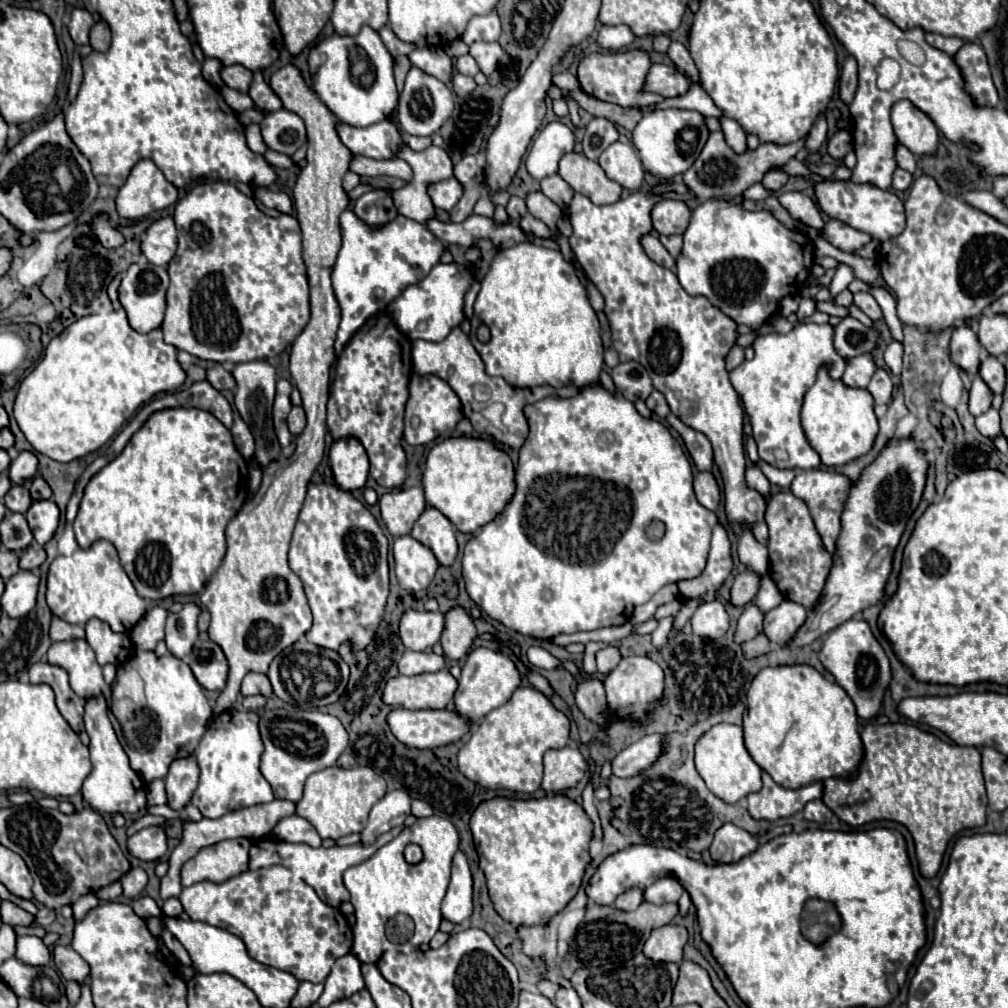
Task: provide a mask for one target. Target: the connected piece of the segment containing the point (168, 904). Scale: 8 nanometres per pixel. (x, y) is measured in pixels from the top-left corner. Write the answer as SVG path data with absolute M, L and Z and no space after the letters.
M167 899L161 909L163 909L163 915L169 915L169 917L179 917L183 913L183 907L177 899Z

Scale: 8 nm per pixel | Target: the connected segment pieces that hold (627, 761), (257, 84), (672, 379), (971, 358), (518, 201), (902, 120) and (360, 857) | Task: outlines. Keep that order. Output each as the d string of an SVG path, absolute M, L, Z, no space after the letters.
M645 735L637 743L623 749L613 759L613 775L617 777L637 777L647 771L665 753L663 735Z
M255 79L251 89L249 89L249 97L255 101L255 105L261 109L261 111L277 111L283 107L281 99L275 97L273 89L263 81L263 79Z
M635 191L635 193L631 193L627 199L621 199L621 201L613 203L613 205L601 205L601 207L597 207L597 205L593 205L587 197L583 197L583 195L579 195L579 193L575 193L575 195L573 195L573 199L571 199L571 203L569 203L569 205L567 205L567 209L565 209L565 215L569 217L571 227L573 227L573 233L571 233L571 237L569 237L569 245L571 245L573 255L577 257L577 261L581 263L581 267L585 269L587 277L589 277L591 281L595 281L595 287L601 291L601 295L603 295L603 299L605 299L605 315L607 315L609 325L611 325L611 339L613 339L613 347L615 347L615 351L619 353L619 359L621 359L621 361L631 359L631 361L641 363L641 365L649 371L651 381L653 381L653 387L665 395L665 399L667 399L667 403L669 403L669 407L671 407L671 413L673 413L673 415L677 415L677 417L679 417L687 427L691 427L691 429L695 429L695 431L703 433L703 435L711 441L711 445L713 445L713 453L715 453L715 463L719 465L719 471L721 471L723 481L725 481L725 511L727 511L727 517L729 517L729 521L735 521L735 523L743 523L743 521L747 521L749 525L753 525L753 523L757 523L757 521L761 521L761 519L763 519L763 513L765 513L767 501L765 501L757 491L749 489L749 487L747 487L747 483L745 483L743 409L741 409L741 403L739 403L739 395L735 393L735 389L733 389L733 385L731 385L731 381L729 381L729 373L727 373L727 369L725 369L725 355L729 353L729 349L733 347L733 343L735 343L735 339L737 339L737 325L735 325L735 321L731 321L729 317L723 317L723 313L719 313L719 309L715 309L715 307L713 307L705 297L691 297L691 295L687 295L687 293L685 293L685 289L679 285L677 275L675 275L673 271L663 269L661 265L653 263L653 261L645 255L645 251L643 251L643 247L641 247L641 237L650 233L653 229L651 209L653 209L661 199L691 199L691 195L679 195L679 193L675 193L675 191L657 193L657 195L655 195L655 193L645 193L645 191Z
M959 325L953 329L951 335L951 359L957 367L961 367L969 375L979 373L981 365L981 345L975 333L967 325Z
M511 197L506 206L507 214L513 223L518 223L521 217L527 213L525 201L521 197Z
M903 99L891 107L891 125L897 141L915 155L937 151L939 131L931 117L917 109L911 101Z
M395 827L389 833L385 833L383 837L379 837L375 841L375 845L369 845L369 847L363 847L363 845L357 843L357 845L349 845L349 847L329 847L329 849L325 849L325 847L311 847L311 845L305 845L305 843L287 843L287 841L275 841L275 839L259 839L259 841L253 841L253 845L249 849L249 869L283 865L283 867L291 869L293 873L297 873L307 885L311 885L321 901L325 901L327 905L339 909L341 903L349 901L349 893L347 893L345 885L343 885L343 873L349 867L367 861L379 847L383 847L385 843L395 839L401 831L403 831L403 827Z

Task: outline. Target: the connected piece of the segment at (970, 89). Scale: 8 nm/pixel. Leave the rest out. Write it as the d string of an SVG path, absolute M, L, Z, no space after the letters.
M965 43L955 55L955 63L963 75L963 89L979 107L997 107L999 97L991 81L987 57L977 43Z

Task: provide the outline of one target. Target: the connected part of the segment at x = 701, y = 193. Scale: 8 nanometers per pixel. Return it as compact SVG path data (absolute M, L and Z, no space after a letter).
M713 131L703 147L703 153L697 157L697 161L691 165L691 169L683 175L687 187L691 193L695 193L699 197L699 201L707 201L707 199L731 199L737 195L743 195L743 191L753 185L759 183L765 175L765 171L769 171L769 167L775 165L785 165L799 149L803 149L803 141L791 143L791 145L759 145L757 151L747 151L743 155L737 155L723 139L721 131Z

